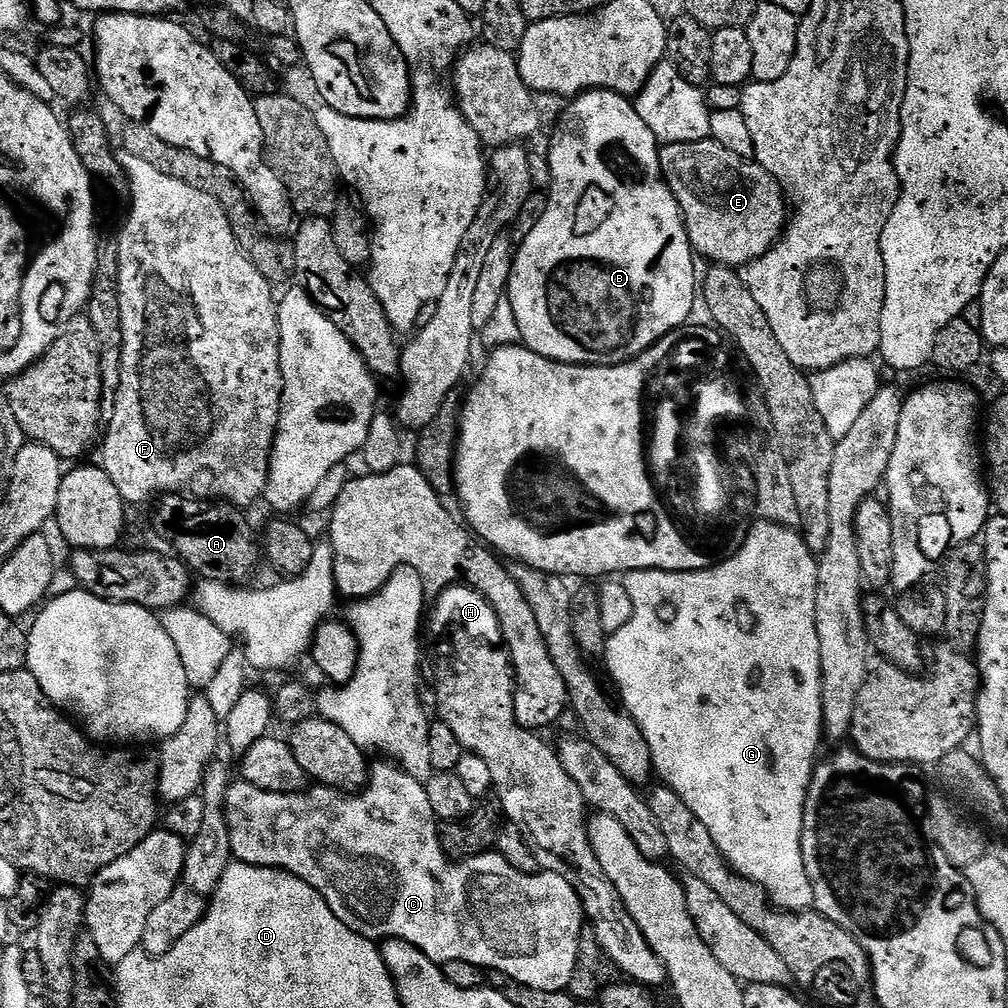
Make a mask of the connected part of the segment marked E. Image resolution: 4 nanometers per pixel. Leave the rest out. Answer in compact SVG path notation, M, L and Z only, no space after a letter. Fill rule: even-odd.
M711 138L698 142L674 142L660 150L660 169L664 183L674 194L684 216L688 240L693 253L712 261L716 266L727 266L737 270L753 264L766 255L784 234L790 219L790 209L784 199L780 184L755 159L734 154L726 146Z

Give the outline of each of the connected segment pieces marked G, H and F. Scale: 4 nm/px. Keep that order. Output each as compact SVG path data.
M761 522L761 524L753 523L748 529L748 537L744 545L729 560L723 560L721 564L715 564L714 567L707 568L701 572L663 572L657 568L648 568L645 572L627 573L623 577L623 582L626 590L630 590L630 602L634 602L634 614L632 615L632 620L626 622L626 626L622 626L622 630L611 633L607 637L602 663L608 667L608 672L612 675L612 680L616 683L617 690L620 691L618 693L620 703L632 715L634 722L638 722L638 726L650 746L655 775L657 777L661 776L664 779L661 781L667 787L675 790L678 798L682 798L682 802L686 802L686 806L690 806L690 810L694 810L694 814L700 819L702 826L706 826L710 837L717 843L718 850L728 861L729 867L738 875L742 875L746 879L752 880L757 886L764 888L767 893L767 899L777 909L786 912L802 912L811 909L814 905L814 890L810 886L810 878L806 874L806 866L802 858L802 822L804 821L804 807L806 806L806 798L808 797L808 787L812 781L812 773L818 763L816 751L820 748L820 740L822 741L824 728L824 719L822 718L822 674L820 673L820 655L818 654L818 626L816 625L814 554L802 543L802 536L799 531L793 530L791 527L783 524L769 524L767 522Z
M448 580L444 588L435 588L431 595L436 605L426 612L426 636L432 640L441 640L444 644L452 644L455 640L472 640L473 645L499 646L508 648L508 632L502 630L500 612L496 612L496 604L472 584L472 580Z
M120 150L117 151L116 157L122 166L122 170L128 176L128 192L130 197L132 196L132 209L128 212L128 221L125 222L124 229L120 232L120 240L118 239L120 305L122 306L122 342L118 349L118 355L120 355L120 385L116 388L116 405L112 408L112 421L109 424L107 421L106 431L102 436L102 444L104 440L103 470L106 474L110 474L110 482L114 482L114 486L118 486L118 494L122 494L124 503L128 506L144 504L147 500L152 499L152 501L155 501L165 494L187 494L201 502L223 502L241 510L247 509L247 504L252 504L255 500L259 501L264 494L264 487L268 481L268 467L272 461L272 447L276 441L276 427L280 421L280 403L284 393L284 379L282 378L282 366L280 365L280 327L278 326L278 314L276 313L278 300L275 295L272 297L274 285L266 278L262 278L262 274L258 274L254 262L250 262L247 256L244 255L242 242L237 238L230 218L218 202L218 198L210 198L210 194L202 194L202 190L194 190L194 186L186 186L186 182L178 182L178 178L170 178L166 174L162 174L162 170L154 170L154 166L142 162L142 158L134 158L134 154Z

